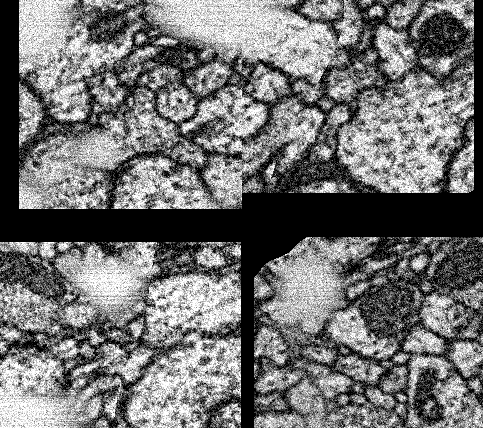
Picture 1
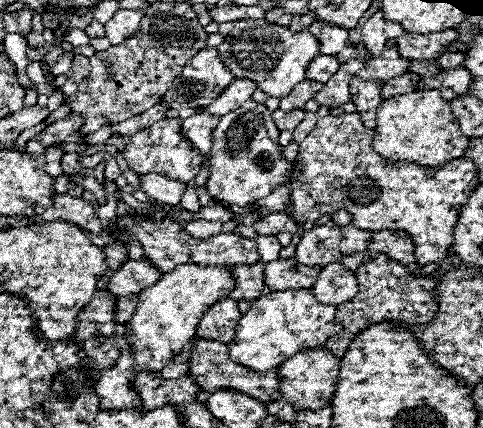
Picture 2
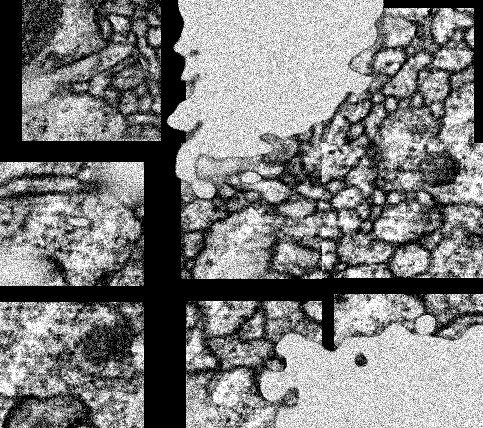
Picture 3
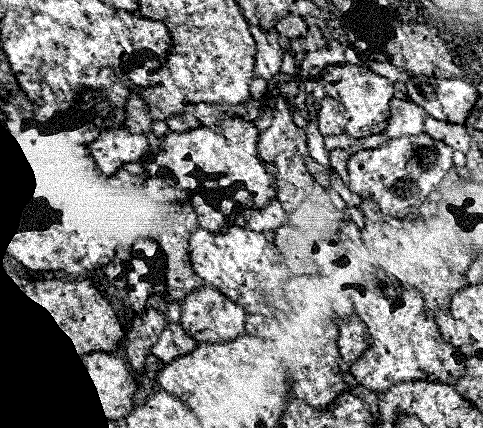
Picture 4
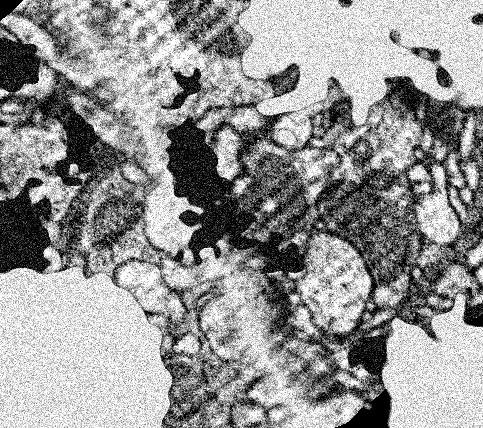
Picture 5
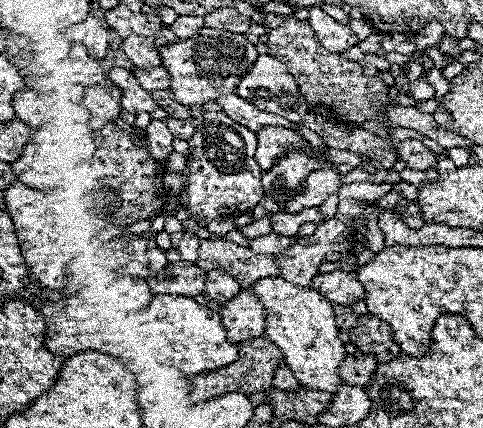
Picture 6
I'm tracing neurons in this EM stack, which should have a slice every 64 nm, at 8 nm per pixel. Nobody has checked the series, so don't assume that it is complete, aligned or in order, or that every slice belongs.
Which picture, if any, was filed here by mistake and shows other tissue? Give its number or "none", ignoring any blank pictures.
5

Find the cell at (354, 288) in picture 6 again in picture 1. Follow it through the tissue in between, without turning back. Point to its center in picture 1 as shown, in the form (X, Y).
(326, 5)

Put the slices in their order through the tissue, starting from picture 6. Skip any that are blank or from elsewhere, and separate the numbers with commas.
6, 3, 2, 4, 1

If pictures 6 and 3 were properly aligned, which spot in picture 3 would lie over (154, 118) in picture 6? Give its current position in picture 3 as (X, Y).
(378, 103)

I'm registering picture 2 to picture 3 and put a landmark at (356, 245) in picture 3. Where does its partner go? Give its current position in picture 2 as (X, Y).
(277, 270)

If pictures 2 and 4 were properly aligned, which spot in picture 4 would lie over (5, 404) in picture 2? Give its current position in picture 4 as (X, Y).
(40, 57)

